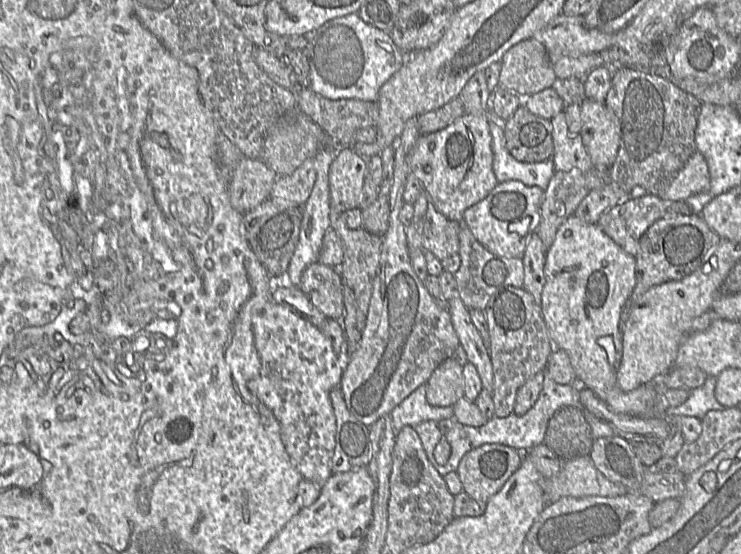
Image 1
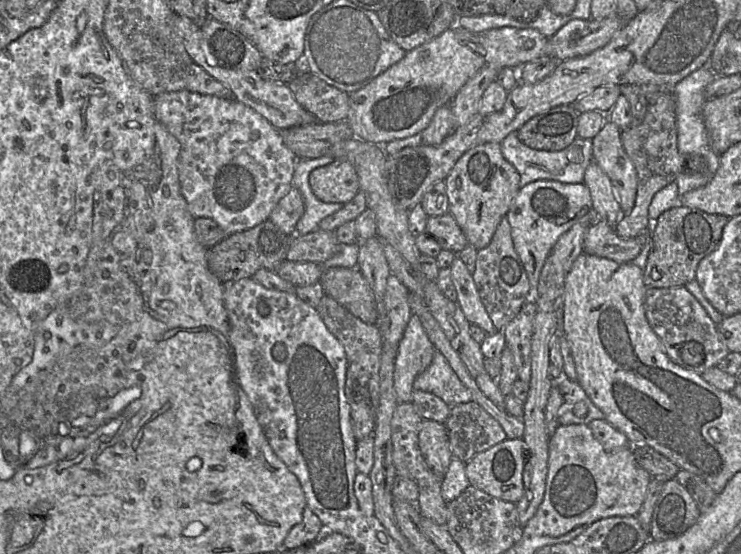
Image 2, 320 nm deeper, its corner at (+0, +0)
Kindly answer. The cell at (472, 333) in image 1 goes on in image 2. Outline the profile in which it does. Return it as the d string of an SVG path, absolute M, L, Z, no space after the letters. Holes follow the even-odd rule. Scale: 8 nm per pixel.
M456 255L450 266L451 280L457 293L456 302L470 324L476 324L487 334L495 328L478 293L472 274L463 261Z

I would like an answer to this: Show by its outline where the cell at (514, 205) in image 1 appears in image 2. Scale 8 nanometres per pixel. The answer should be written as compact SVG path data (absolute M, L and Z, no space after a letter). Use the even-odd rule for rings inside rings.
M538 180L519 189L506 214L515 251L521 259L530 283L530 299L535 301L542 267L562 234L579 222L594 219L591 196L584 183L565 184Z

